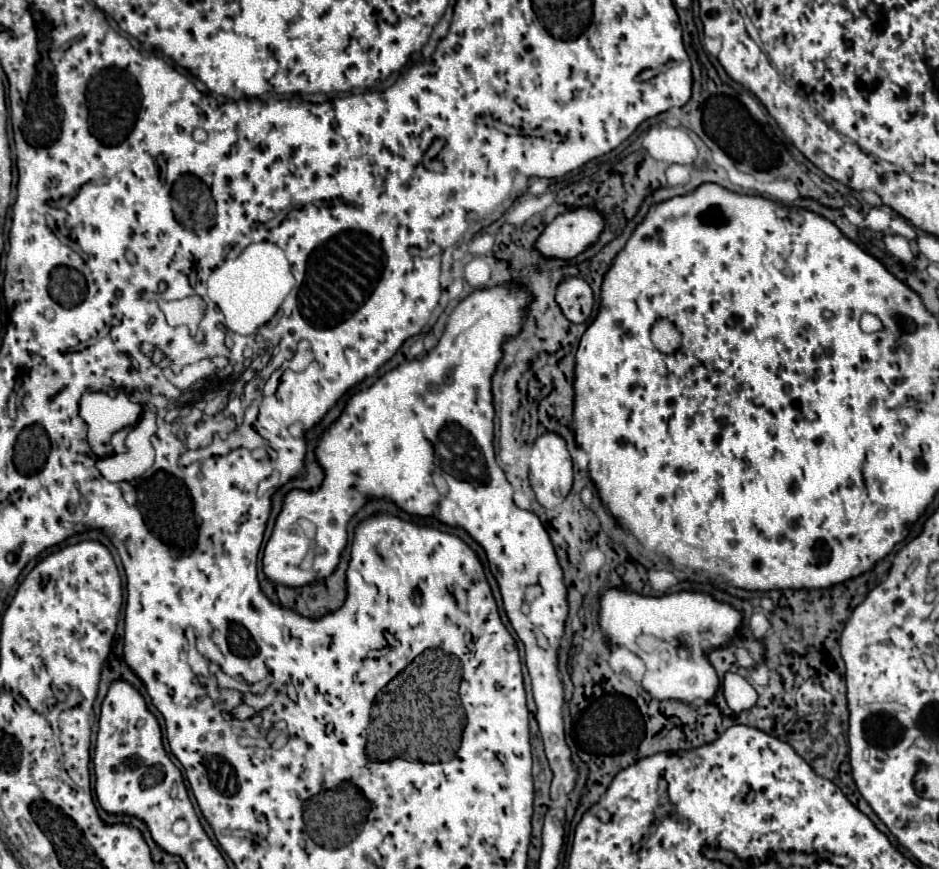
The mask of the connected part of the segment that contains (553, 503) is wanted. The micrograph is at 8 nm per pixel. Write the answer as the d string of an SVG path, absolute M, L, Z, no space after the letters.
M543 433L535 441L529 459L529 479L537 501L547 509L557 507L569 495L573 485L573 459L559 433Z

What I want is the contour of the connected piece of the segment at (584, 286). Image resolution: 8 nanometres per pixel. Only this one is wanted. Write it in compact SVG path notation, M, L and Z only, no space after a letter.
M567 279L557 287L557 303L571 323L585 323L593 311L593 289L583 279Z

